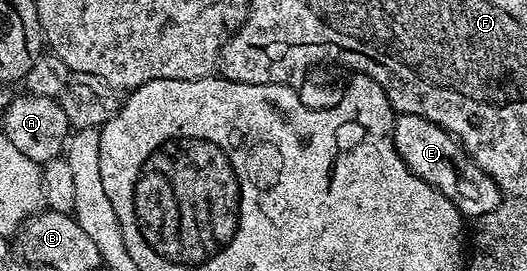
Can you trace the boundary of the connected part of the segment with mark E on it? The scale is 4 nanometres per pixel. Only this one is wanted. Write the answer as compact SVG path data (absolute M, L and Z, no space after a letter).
M398 114L395 117L394 147L413 174L444 195L464 216L470 217L471 214L471 219L477 220L482 214L497 210L504 201L504 195L492 176L467 156L457 138L432 124L432 120L424 120L424 116Z

